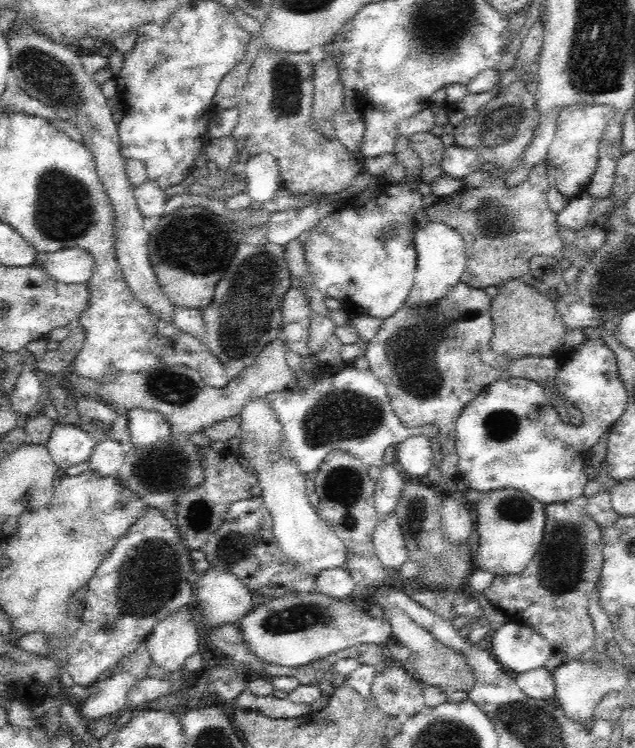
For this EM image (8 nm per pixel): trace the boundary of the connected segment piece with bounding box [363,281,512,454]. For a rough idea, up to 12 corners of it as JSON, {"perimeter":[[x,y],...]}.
{"perimeter":[[460,281],[363,345],[403,426],[455,423],[512,358],[491,297]]}

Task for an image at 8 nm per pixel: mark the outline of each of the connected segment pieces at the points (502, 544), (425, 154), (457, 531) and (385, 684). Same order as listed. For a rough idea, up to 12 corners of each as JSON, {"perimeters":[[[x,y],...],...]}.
{"perimeters":[[[481,493],[476,568],[520,574],[538,552],[543,502]],[[430,131],[413,133],[409,146],[421,160],[422,182],[440,178],[446,146]],[[444,493],[440,508],[444,539],[466,541],[471,504]],[[393,662],[377,671],[371,696],[403,723],[425,707],[426,686]]]}

